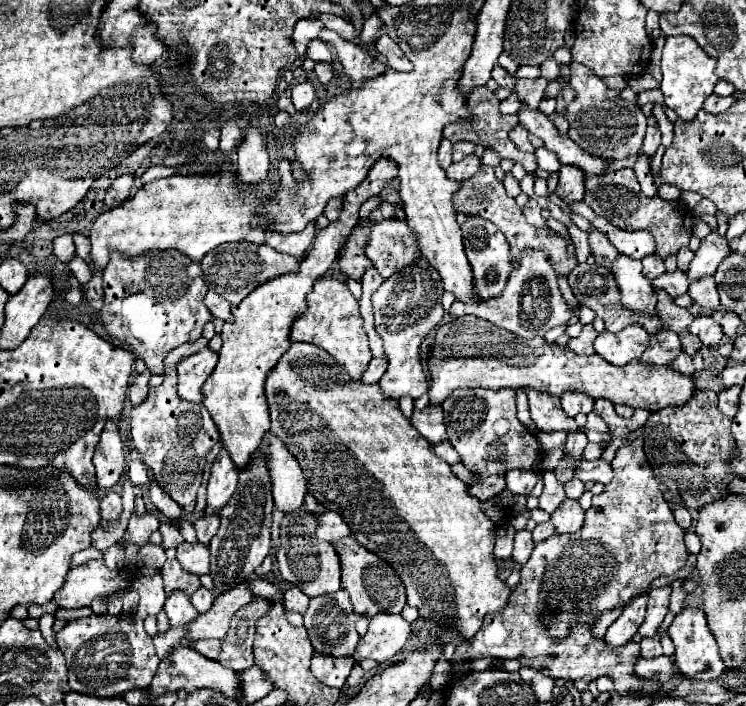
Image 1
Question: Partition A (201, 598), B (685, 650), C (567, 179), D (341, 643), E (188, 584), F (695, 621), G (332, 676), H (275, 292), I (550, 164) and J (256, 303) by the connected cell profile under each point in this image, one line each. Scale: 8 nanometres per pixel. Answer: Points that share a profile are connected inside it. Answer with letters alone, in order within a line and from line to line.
A
B F
C
D
E
G
H J
I

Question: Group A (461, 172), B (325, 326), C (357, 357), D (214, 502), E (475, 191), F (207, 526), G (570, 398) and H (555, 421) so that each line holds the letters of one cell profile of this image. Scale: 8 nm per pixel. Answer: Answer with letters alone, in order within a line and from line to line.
A
B C
D
E
F
G
H

